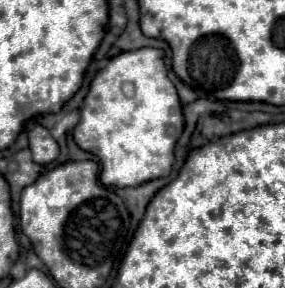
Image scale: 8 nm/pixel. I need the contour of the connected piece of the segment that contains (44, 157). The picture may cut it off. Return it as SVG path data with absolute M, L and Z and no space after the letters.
M35 125L29 131L29 149L33 153L33 161L39 163L39 165L47 165L47 163L51 163L51 161L55 161L59 157L57 141L41 125Z

